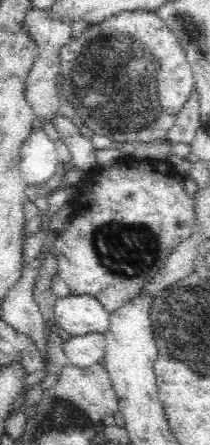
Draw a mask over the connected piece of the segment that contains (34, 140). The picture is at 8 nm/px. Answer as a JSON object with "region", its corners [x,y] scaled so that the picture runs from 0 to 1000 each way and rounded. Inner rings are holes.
{"region":[[[167,285],[95,335],[95,366],[105,400],[124,416],[190,425],[195,411],[243,400],[281,375],[276,337],[262,319],[224,303],[214,288]]]}

